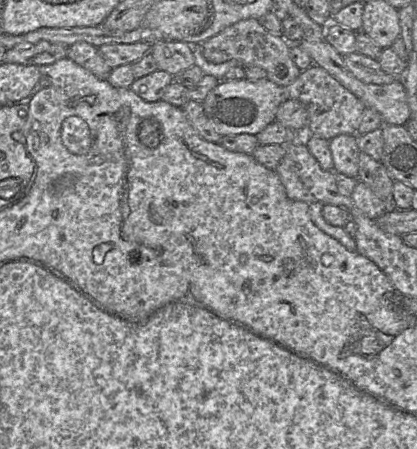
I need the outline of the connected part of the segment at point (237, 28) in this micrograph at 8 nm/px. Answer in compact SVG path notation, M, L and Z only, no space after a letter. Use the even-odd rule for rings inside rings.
M258 19L241 20L200 45L203 56L212 63L219 64L229 60L237 60L243 67L260 67L267 73L267 79L282 88L292 84L300 75L301 70L290 57L290 46L283 37L268 32Z

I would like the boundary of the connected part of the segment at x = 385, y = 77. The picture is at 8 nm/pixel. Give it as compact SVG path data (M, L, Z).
M359 52L351 53L348 55L342 55L343 56L343 61L347 69L360 81L368 84L377 84L377 85L385 85L385 84L390 84L394 82L397 79L401 78L396 78L393 75L389 75L386 72L384 72L377 60L374 60L370 57L367 57L363 54L360 54Z

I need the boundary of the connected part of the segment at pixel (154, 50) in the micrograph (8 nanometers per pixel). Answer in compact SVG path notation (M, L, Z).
M156 41L151 45L150 52L158 70L173 77L195 65L193 46L184 42Z

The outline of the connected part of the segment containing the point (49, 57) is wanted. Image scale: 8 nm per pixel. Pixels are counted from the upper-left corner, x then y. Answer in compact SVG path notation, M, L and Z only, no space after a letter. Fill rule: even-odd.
M40 41L36 44L19 44L6 51L3 62L19 65L49 65L66 58L68 46Z

